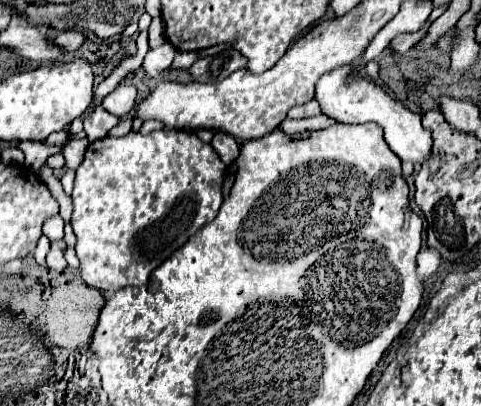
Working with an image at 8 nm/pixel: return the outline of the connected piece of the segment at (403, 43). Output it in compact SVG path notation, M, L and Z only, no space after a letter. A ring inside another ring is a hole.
M426 21L426 27L422 27L418 33L400 33L400 35L396 35L396 37L390 41L388 49L390 49L392 53L396 53L396 55L404 55L406 51L412 49L412 45L414 45L416 41L420 41L420 39L424 37L428 25L430 25L430 21Z

